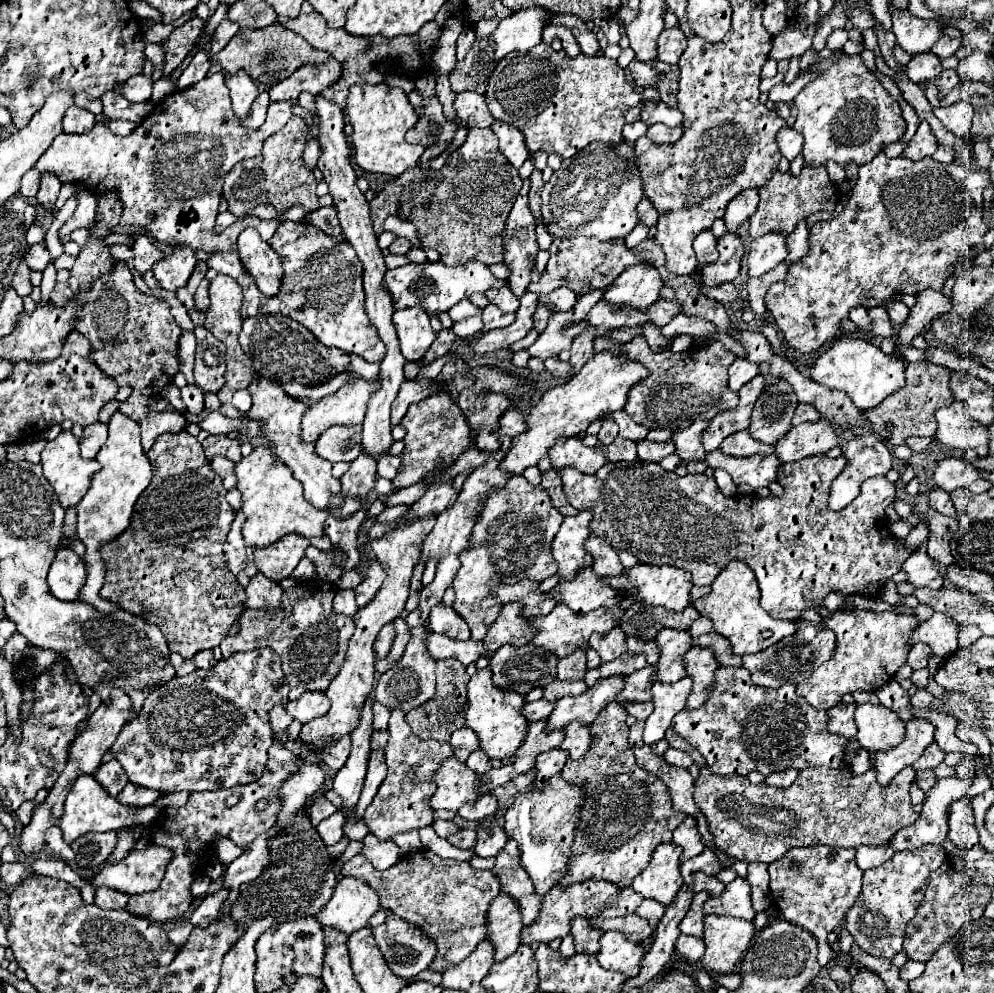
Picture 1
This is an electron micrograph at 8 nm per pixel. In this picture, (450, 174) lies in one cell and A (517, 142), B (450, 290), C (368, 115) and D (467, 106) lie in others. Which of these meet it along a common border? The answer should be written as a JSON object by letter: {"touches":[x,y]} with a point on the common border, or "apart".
{"A":{"touches":[500,150]},"B":{"touches":[464,263]},"C":{"touches":[403,171]},"D":{"touches":[479,127]}}

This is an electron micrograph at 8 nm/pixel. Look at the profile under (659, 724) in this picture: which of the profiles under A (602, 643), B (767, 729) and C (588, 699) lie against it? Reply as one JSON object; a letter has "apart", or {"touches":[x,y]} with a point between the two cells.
{"A":"apart","B":{"touches":[675,715]},"C":"apart"}

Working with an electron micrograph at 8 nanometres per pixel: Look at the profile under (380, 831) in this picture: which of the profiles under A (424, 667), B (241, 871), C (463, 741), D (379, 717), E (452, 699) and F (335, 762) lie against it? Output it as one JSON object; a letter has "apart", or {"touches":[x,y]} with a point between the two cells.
{"A":{"touches":[398,710]},"B":"apart","C":{"touches":[450,747]},"D":{"touches":[388,720]},"E":{"touches":[416,736]},"F":"apart"}

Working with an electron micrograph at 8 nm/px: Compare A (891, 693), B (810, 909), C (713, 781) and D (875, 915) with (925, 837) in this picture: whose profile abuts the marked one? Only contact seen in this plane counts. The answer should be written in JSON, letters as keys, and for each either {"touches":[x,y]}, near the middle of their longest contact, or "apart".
{"A":"apart","B":"apart","C":{"touches":[902,828]},"D":{"touches":[917,847]}}

